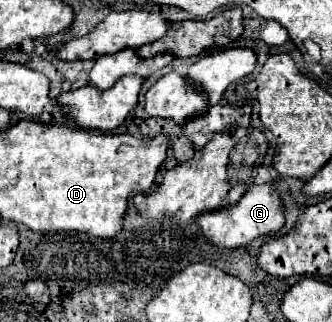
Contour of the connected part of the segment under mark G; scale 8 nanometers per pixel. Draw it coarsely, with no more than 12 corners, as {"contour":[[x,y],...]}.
{"contour":[[252,186],[198,216],[208,244],[242,248],[284,226],[280,196]]}

